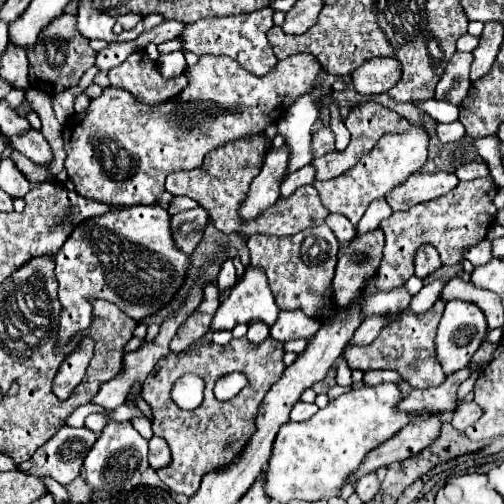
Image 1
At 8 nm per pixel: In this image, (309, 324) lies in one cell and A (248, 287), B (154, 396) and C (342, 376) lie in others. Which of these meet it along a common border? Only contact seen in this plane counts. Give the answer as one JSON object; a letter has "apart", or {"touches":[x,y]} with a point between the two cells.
{"A":{"touches":[276,319]},"B":{"touches":[276,339]},"C":"apart"}

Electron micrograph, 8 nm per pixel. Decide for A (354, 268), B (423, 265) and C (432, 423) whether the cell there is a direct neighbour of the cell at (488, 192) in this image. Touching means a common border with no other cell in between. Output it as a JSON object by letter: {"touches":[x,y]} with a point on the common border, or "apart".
{"A":{"touches":[382,253]},"B":{"touches":[430,246]},"C":"apart"}

